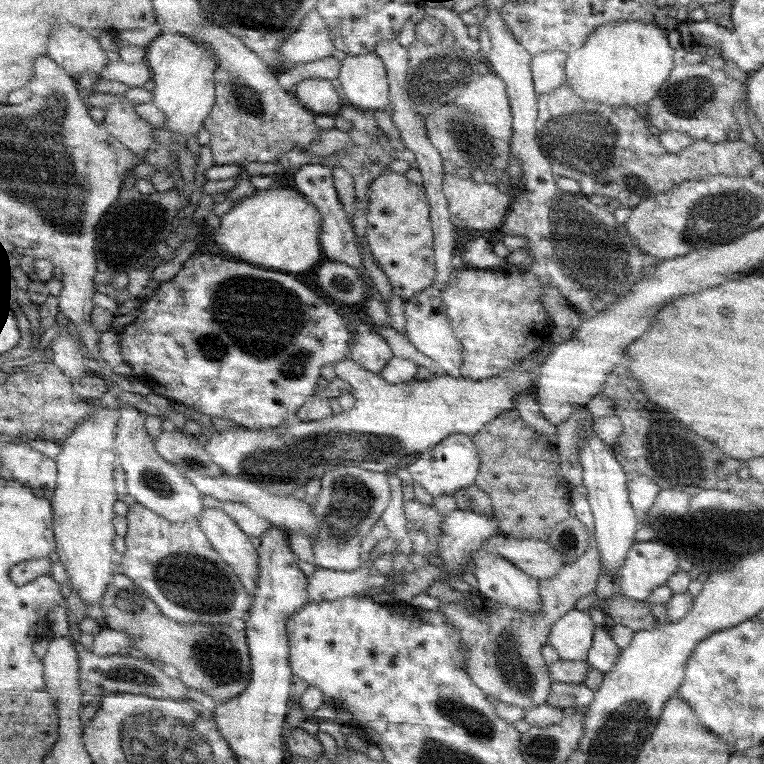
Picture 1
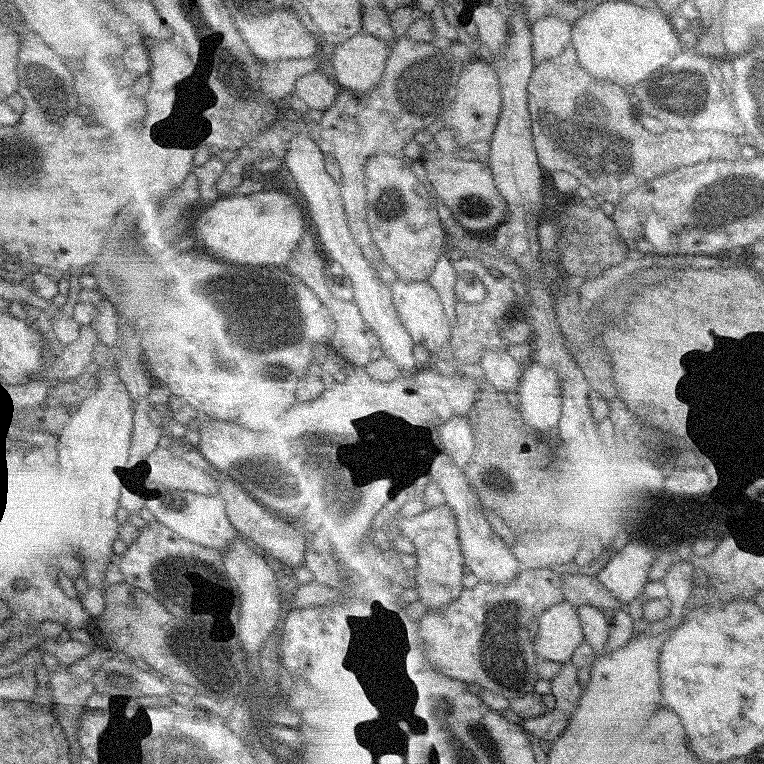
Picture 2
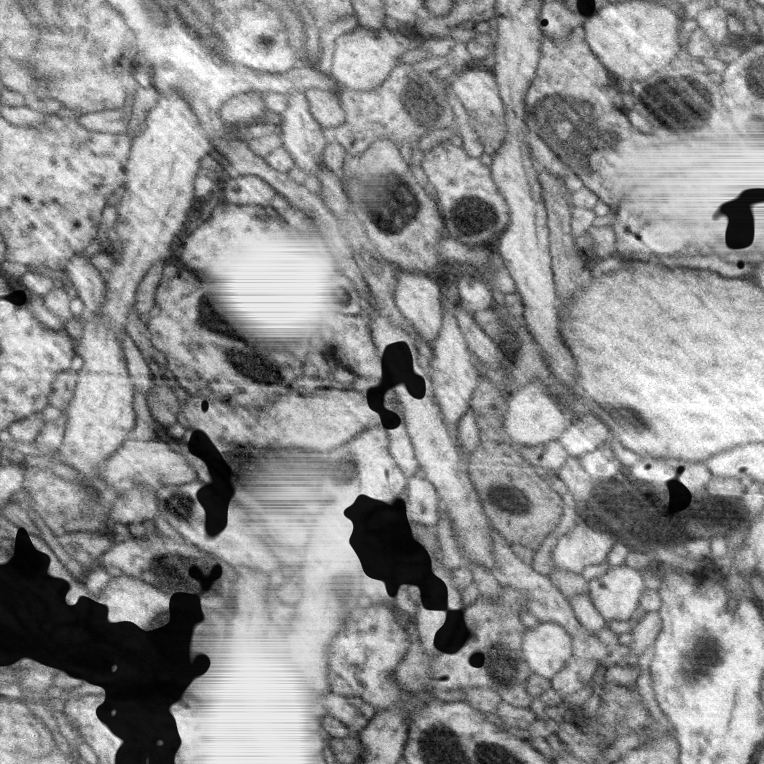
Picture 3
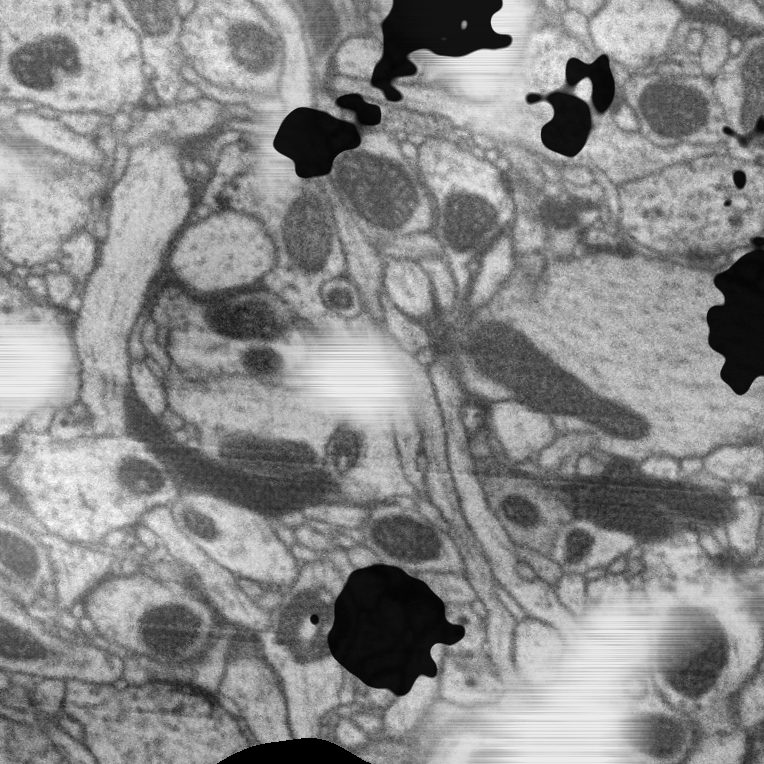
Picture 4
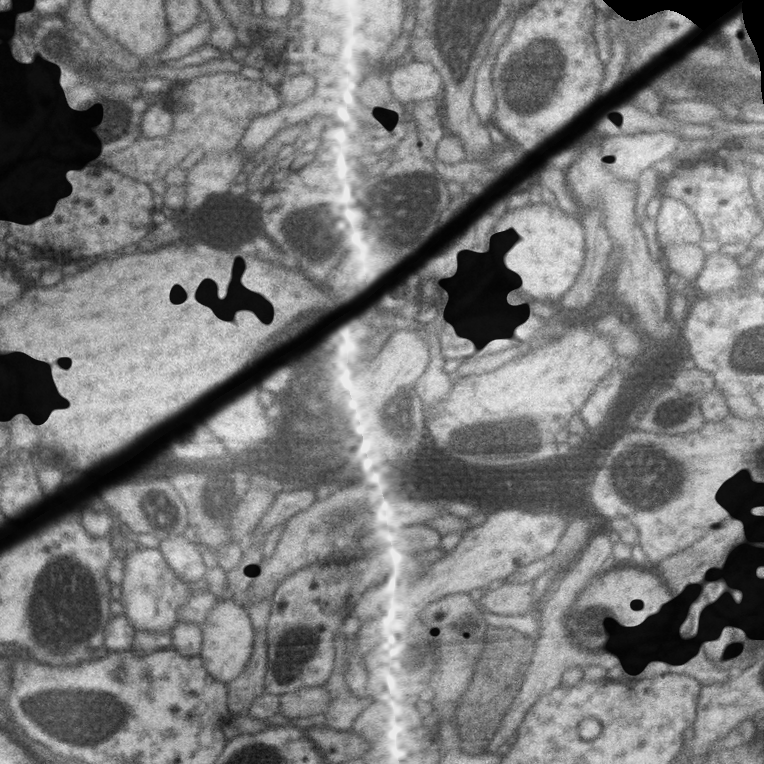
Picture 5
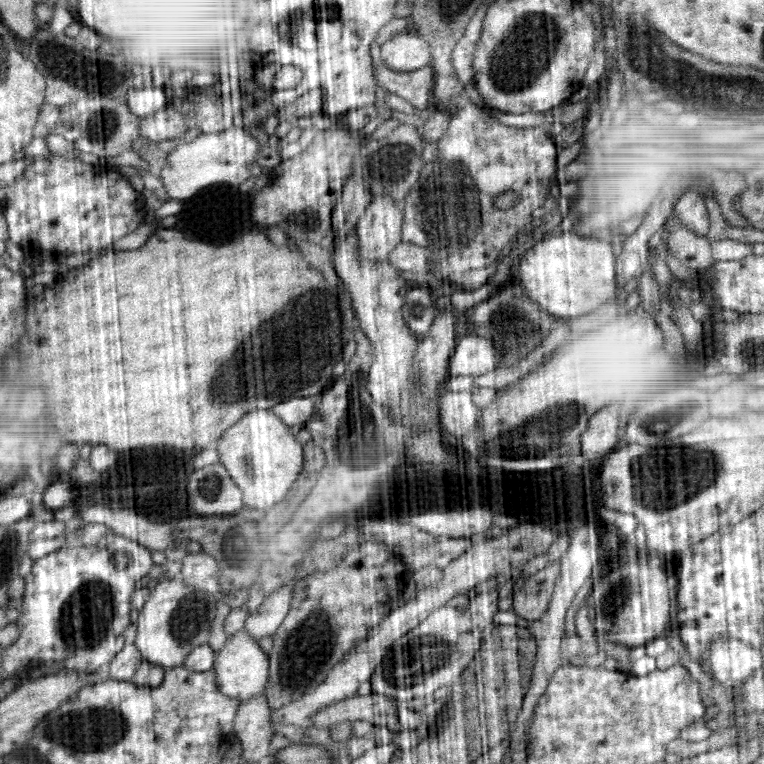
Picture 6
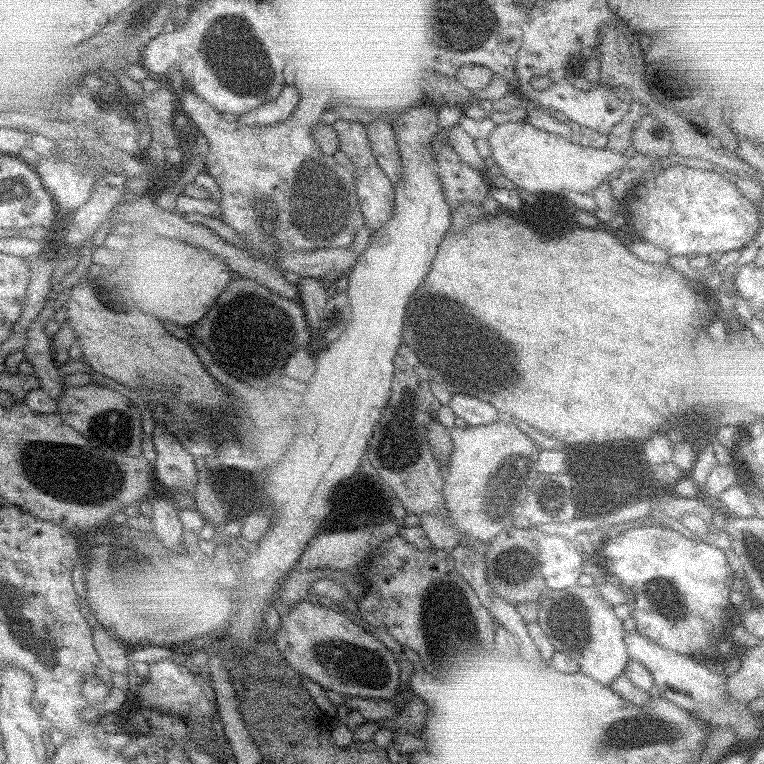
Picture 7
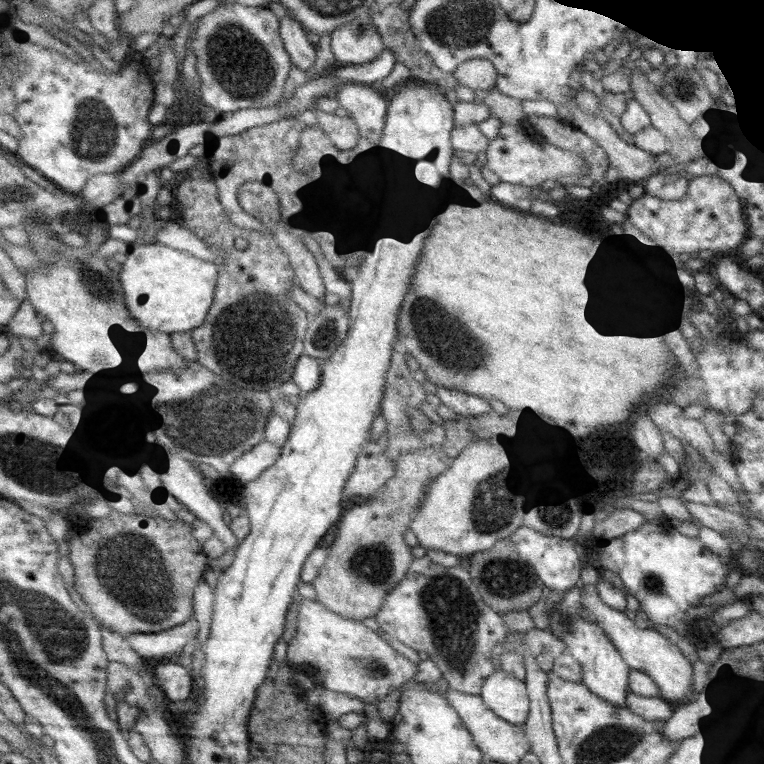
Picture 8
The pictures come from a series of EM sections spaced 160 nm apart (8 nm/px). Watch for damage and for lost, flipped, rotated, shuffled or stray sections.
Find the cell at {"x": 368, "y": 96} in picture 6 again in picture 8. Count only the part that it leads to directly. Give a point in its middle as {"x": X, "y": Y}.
{"x": 454, "y": 20}

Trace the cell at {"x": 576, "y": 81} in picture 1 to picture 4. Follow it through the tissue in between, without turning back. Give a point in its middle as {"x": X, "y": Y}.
{"x": 638, "y": 22}

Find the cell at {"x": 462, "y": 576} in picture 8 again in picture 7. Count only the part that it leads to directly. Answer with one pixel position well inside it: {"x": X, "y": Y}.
{"x": 415, "y": 595}

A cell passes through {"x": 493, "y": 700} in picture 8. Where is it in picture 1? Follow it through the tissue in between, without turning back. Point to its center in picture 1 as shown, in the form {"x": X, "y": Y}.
{"x": 571, "y": 636}

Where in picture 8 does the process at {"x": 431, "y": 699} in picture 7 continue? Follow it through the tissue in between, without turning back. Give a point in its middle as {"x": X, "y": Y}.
{"x": 500, "y": 742}

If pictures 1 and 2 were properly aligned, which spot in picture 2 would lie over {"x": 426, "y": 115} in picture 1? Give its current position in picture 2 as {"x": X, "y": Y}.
{"x": 422, "y": 108}

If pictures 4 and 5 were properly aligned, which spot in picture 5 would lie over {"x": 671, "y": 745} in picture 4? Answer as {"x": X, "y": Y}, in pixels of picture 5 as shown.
{"x": 85, "y": 729}

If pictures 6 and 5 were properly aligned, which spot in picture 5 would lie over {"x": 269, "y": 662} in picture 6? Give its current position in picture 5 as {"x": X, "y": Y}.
{"x": 264, "y": 649}

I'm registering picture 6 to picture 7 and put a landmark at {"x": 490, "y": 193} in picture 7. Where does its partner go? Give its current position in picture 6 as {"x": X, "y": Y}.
{"x": 273, "y": 193}

